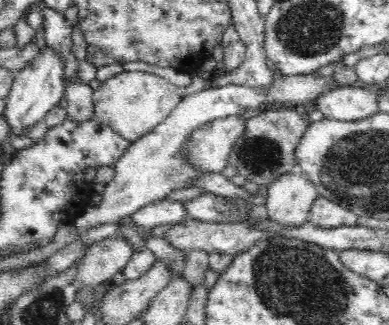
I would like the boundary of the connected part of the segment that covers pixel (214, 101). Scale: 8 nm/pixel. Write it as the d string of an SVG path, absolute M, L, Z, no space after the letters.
M317 70L302 72L302 74L274 74L268 84L262 86L246 86L230 83L219 89L204 88L202 91L183 97L178 106L170 113L164 122L154 127L149 134L137 142L129 144L120 160L116 162L116 176L98 190L93 206L76 216L74 228L76 234L84 234L102 224L120 224L123 218L134 214L139 208L164 199L164 196L174 188L188 188L200 172L188 167L182 157L178 157L178 148L182 147L190 130L198 128L204 122L229 116L242 115L248 110L266 108L284 108L302 111L304 104L317 102L327 92L332 90L334 77L322 76Z

